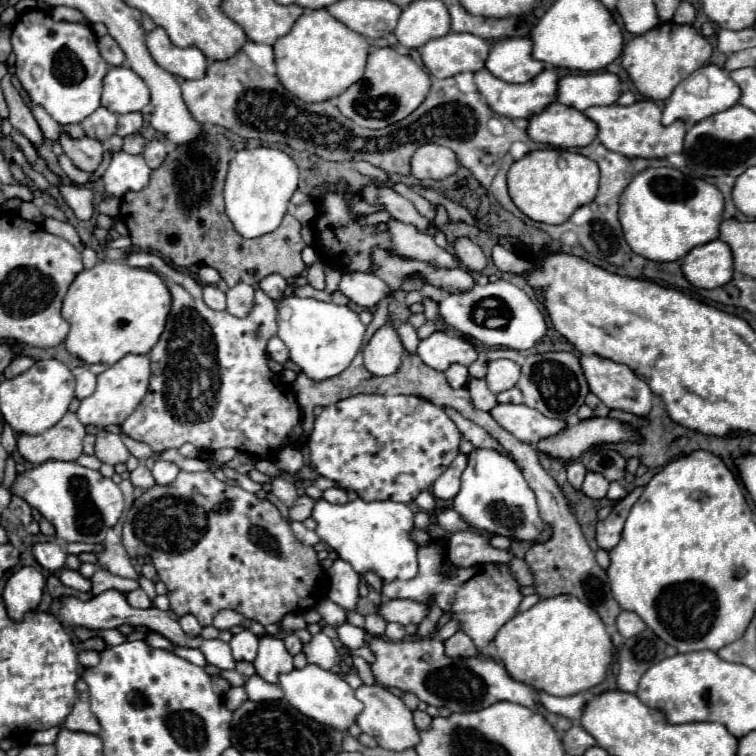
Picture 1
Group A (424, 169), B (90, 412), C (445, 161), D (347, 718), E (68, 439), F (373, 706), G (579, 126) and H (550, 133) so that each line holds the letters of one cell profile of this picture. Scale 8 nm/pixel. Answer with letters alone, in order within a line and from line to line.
A C
B
D
E
F
G H

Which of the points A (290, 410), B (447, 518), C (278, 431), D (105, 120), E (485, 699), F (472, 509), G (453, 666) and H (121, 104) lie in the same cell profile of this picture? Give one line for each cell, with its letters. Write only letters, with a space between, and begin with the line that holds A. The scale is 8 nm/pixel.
A C
B
D
E G
F
H

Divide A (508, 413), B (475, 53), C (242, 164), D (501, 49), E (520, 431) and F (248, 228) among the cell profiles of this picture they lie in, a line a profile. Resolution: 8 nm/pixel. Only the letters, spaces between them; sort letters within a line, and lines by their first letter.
A E
B
C F
D

